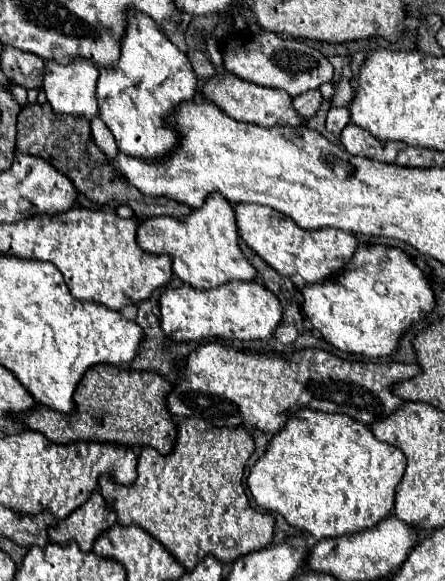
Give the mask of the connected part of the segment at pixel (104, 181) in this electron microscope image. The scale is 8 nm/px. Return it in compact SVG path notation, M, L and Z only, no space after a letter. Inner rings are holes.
M49 102L25 106L19 112L19 118L17 118L17 150L49 162L53 168L57 168L63 176L67 176L73 182L77 192L81 192L89 200L97 202L99 206L117 208L117 206L125 204L133 210L133 214L139 220L145 220L149 216L181 218L183 214L191 212L191 208L185 206L185 204L177 204L177 202L171 202L167 198L145 198L145 196L137 194L137 188L129 186L117 172L113 172L107 166L107 156L93 142L89 120L85 120L81 116L73 116L73 114L57 114L49 106Z

